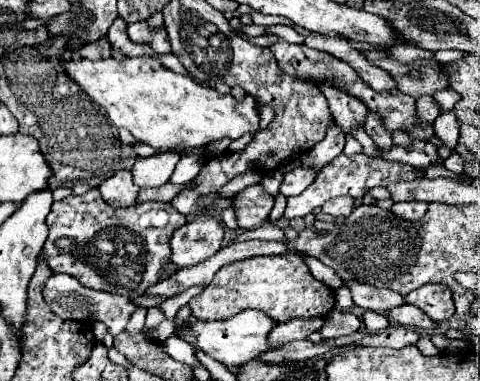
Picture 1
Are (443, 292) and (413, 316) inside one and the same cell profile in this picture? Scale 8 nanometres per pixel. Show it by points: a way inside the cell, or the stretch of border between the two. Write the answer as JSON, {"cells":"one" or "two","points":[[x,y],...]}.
{"cells":"two","points":[[407,304],[415,305],[418,309],[424,311],[428,317],[438,322]]}

